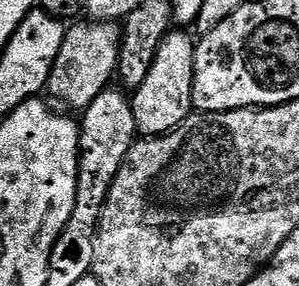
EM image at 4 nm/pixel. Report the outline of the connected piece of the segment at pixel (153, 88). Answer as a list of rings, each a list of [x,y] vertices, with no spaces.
[[[171,31],[165,36],[159,47],[159,55],[155,55],[155,63],[151,63],[151,71],[147,71],[147,79],[143,79],[143,83],[132,94],[135,127],[142,138],[163,137],[179,128],[194,112],[193,84],[197,47],[194,38],[189,38],[185,33],[188,32]]]

